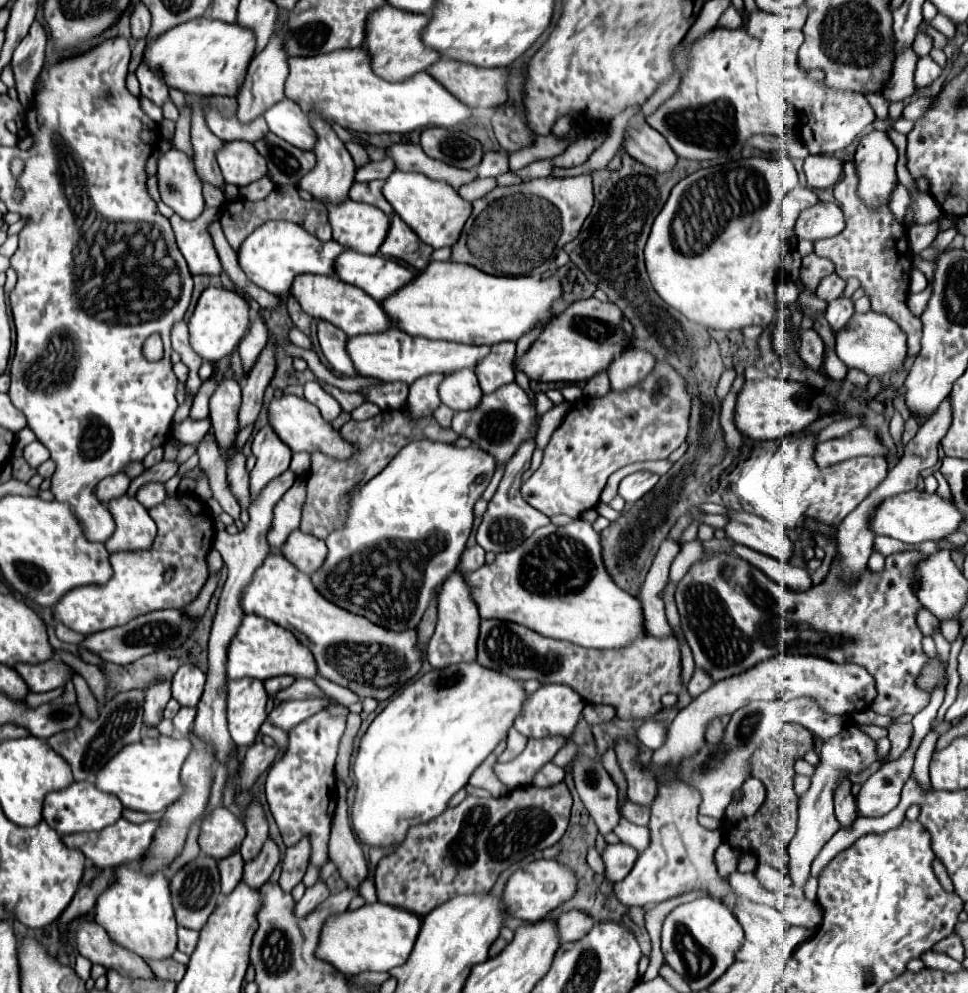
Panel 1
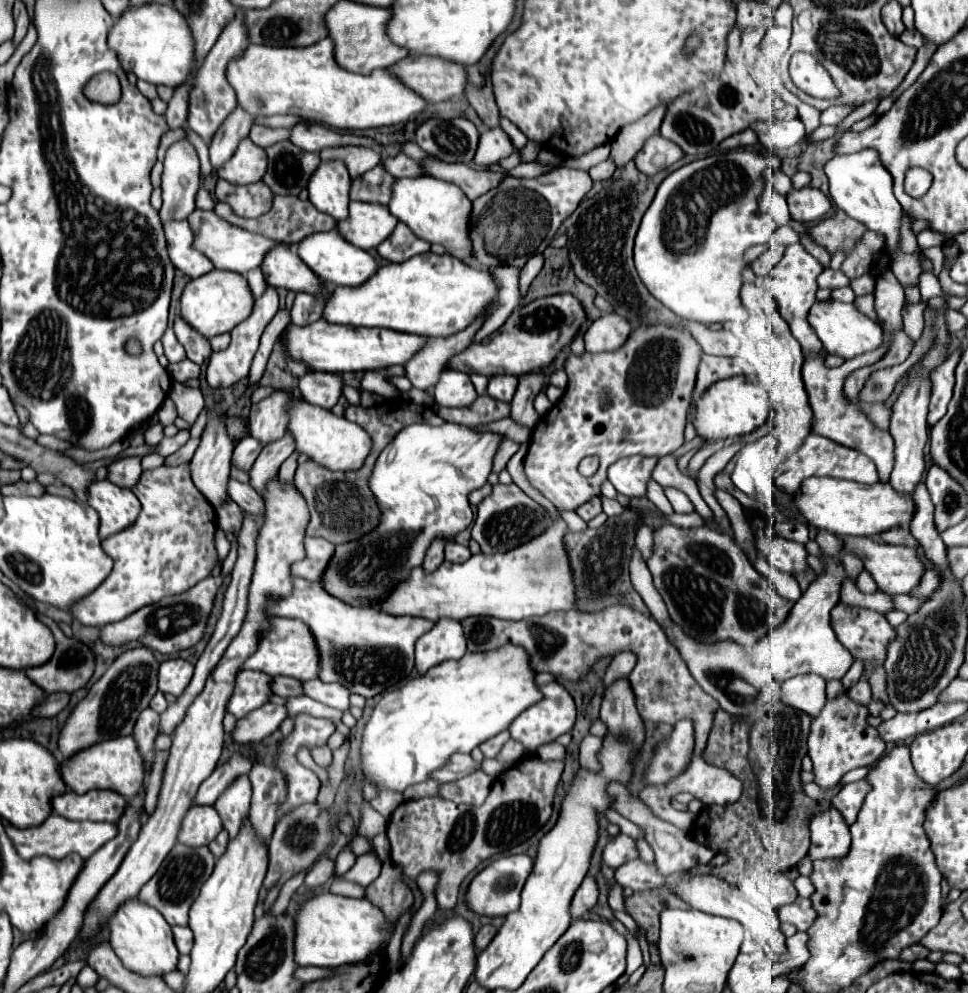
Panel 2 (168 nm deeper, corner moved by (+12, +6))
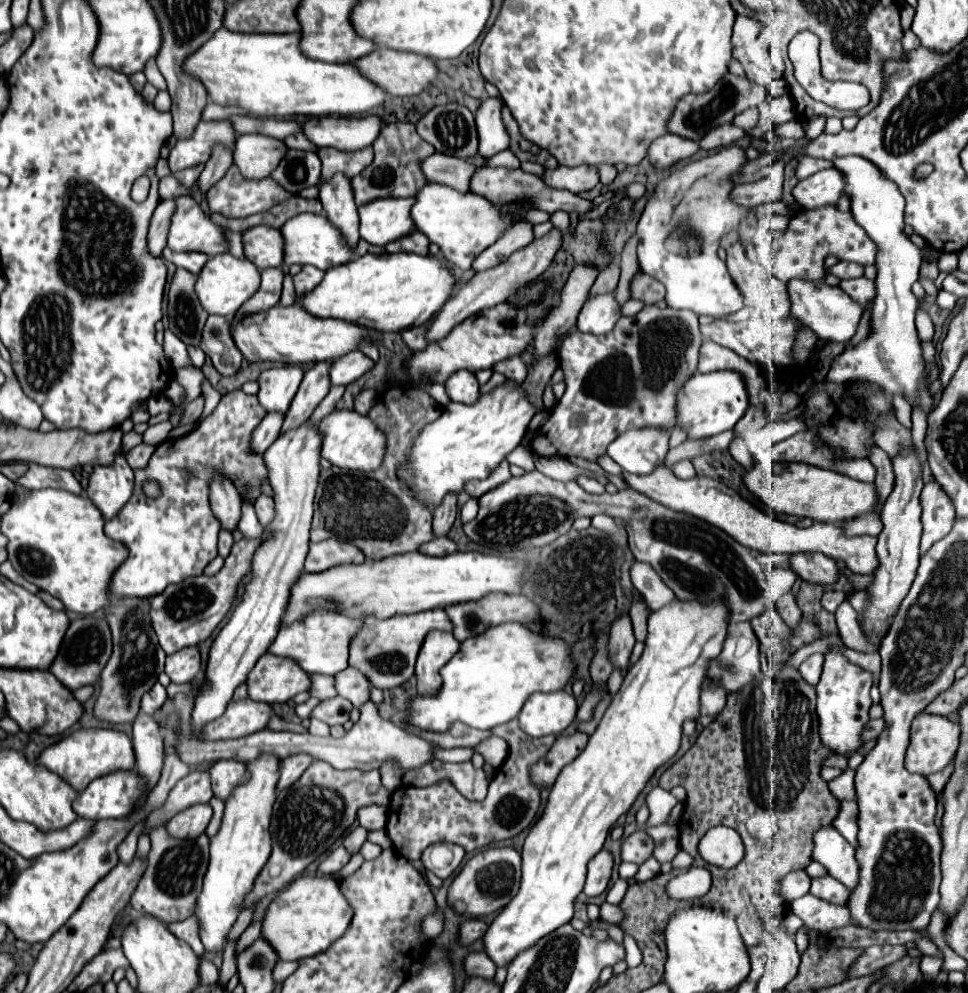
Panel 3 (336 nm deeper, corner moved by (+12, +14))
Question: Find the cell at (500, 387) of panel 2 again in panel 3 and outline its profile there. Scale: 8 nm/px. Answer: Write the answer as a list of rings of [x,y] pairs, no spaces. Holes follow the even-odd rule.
[[[513,357],[511,361],[501,361],[499,365],[493,367],[493,371],[505,375],[507,379],[515,381],[517,385],[521,385],[527,377],[527,365],[521,361],[521,357]]]

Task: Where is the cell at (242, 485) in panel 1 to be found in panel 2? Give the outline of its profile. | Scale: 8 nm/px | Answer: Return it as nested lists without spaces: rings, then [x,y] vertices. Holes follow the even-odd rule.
[[[231,479],[229,481],[229,497],[241,509],[245,509],[245,513],[251,513],[253,517],[259,517],[259,513],[265,513],[265,501],[259,501],[259,495],[255,493],[255,489],[251,489],[251,485],[243,485],[243,483]]]

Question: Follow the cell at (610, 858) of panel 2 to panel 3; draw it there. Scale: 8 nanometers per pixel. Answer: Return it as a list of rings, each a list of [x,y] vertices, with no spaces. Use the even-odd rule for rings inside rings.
[[[637,829],[627,839],[623,839],[623,843],[621,843],[621,859],[641,865],[653,853],[653,845],[655,843],[651,841],[651,837],[647,837],[641,829]]]

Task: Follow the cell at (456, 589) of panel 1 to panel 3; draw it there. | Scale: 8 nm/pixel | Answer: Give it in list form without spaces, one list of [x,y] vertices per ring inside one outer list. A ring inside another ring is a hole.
[[[451,631],[427,633],[415,667],[419,693],[435,693],[435,689],[441,685],[439,669],[459,651],[459,647],[461,643],[453,637]]]

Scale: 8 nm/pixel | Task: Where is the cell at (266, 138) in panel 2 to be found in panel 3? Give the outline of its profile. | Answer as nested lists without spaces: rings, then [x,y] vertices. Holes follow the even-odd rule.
[[[297,131],[297,133],[289,135],[287,139],[283,139],[283,143],[285,143],[287,147],[295,147],[295,149],[311,149],[311,151],[315,151],[315,149],[317,149],[315,145],[311,145],[311,141],[307,141],[307,139],[303,137],[303,133],[301,133],[301,131]]]

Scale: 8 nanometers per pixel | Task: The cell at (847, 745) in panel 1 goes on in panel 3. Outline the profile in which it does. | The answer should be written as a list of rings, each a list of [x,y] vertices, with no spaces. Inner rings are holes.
[[[839,653],[825,655],[823,675],[821,675],[819,685],[816,686],[819,737],[821,737],[823,747],[827,747],[829,751],[837,755],[851,755],[851,753],[857,753],[865,745],[861,733],[869,721],[871,685],[873,685],[873,675],[865,671],[863,667],[849,663]]]

